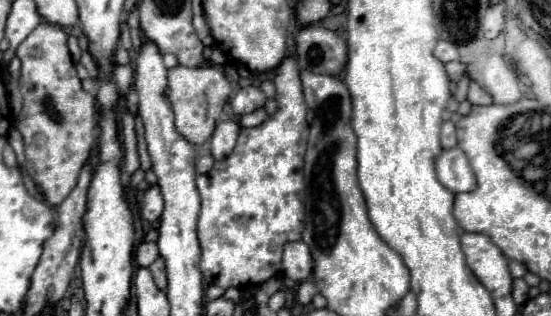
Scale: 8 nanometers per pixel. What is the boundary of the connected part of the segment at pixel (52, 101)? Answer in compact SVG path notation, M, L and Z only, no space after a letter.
M42 22L16 50L16 56L22 60L20 92L24 96L16 128L24 136L26 160L30 164L26 170L52 206L58 206L74 190L80 168L96 144L96 98L82 88L66 40L68 34L60 26Z

